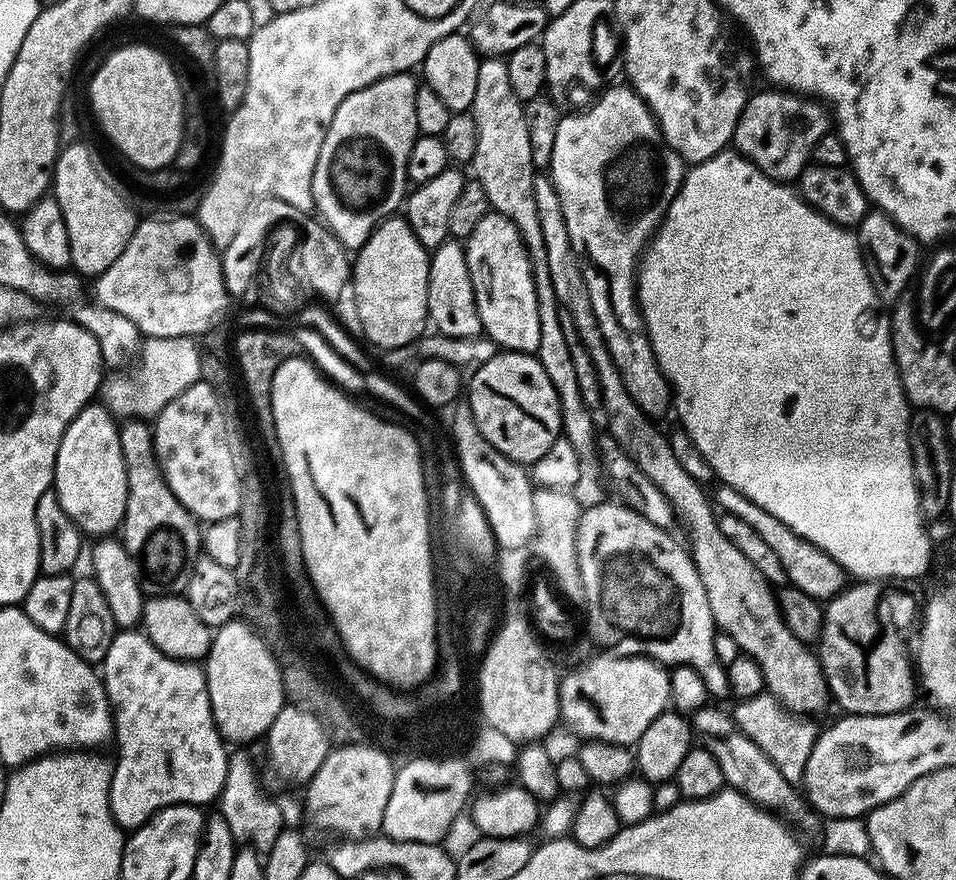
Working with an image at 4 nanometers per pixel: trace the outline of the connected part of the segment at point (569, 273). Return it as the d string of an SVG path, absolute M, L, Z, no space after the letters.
M547 175L535 177L534 203L538 209L538 222L542 226L542 239L546 242L546 263L550 269L550 283L554 285L554 294L560 303L562 311L570 314L574 321L574 330L586 350L590 354L590 362L594 362L594 370L598 374L598 386L602 390L602 413L608 419L607 435L613 436L618 446L636 463L638 470L666 494L679 527L688 531L687 543L690 545L692 561L698 570L698 578L702 578L702 586L706 590L706 598L710 602L710 614L714 618L719 631L730 634L734 642L738 642L743 655L754 658L764 675L764 687L771 696L778 698L782 706L801 716L815 717L816 712L830 704L828 683L820 665L819 655L809 645L802 643L794 634L790 634L790 626L780 613L780 602L773 585L768 579L722 534L717 509L702 485L686 474L681 463L674 458L671 442L667 435L655 428L653 421L630 398L626 386L622 383L622 374L618 374L618 366L614 366L614 358L610 358L610 350L606 346L606 338L602 338L602 330L598 326L598 318L594 318L594 306L590 306L590 290L586 290L586 278L582 278L580 259L574 254L574 246L570 242L570 233L566 231L566 218L562 214L562 202L558 202L558 190Z

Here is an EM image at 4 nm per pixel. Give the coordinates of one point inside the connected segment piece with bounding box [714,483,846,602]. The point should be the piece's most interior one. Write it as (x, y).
(809, 568)

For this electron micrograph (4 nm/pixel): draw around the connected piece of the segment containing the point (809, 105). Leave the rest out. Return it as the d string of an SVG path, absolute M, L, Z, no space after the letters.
M768 90L772 92L753 91L748 98L748 105L738 118L738 126L732 135L735 151L741 152L762 174L781 182L799 181L802 170L807 168L812 160L814 146L830 131L830 112L821 101L794 92L783 90Z

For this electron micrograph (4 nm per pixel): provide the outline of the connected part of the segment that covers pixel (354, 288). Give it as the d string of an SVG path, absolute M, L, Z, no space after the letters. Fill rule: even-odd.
M383 220L355 253L350 268L350 292L356 295L359 331L362 336L364 331L363 339L369 345L377 344L380 350L409 347L426 328L424 285L427 282L426 249L418 242L414 230L408 228L407 220Z

